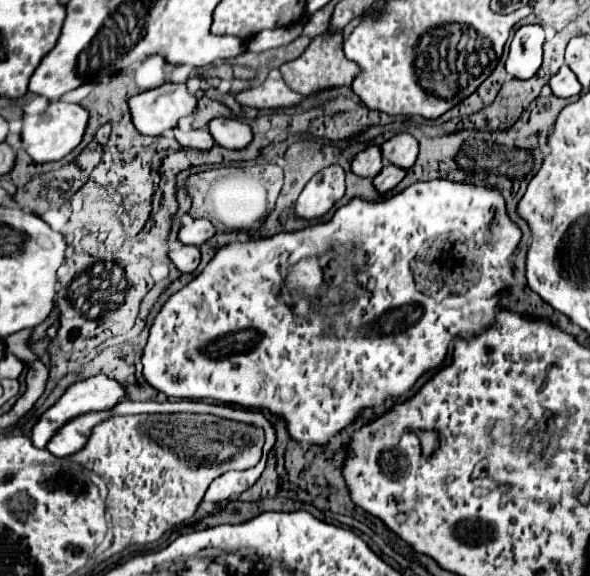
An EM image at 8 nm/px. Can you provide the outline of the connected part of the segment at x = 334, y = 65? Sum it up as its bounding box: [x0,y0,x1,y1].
[280,30,358,97]

